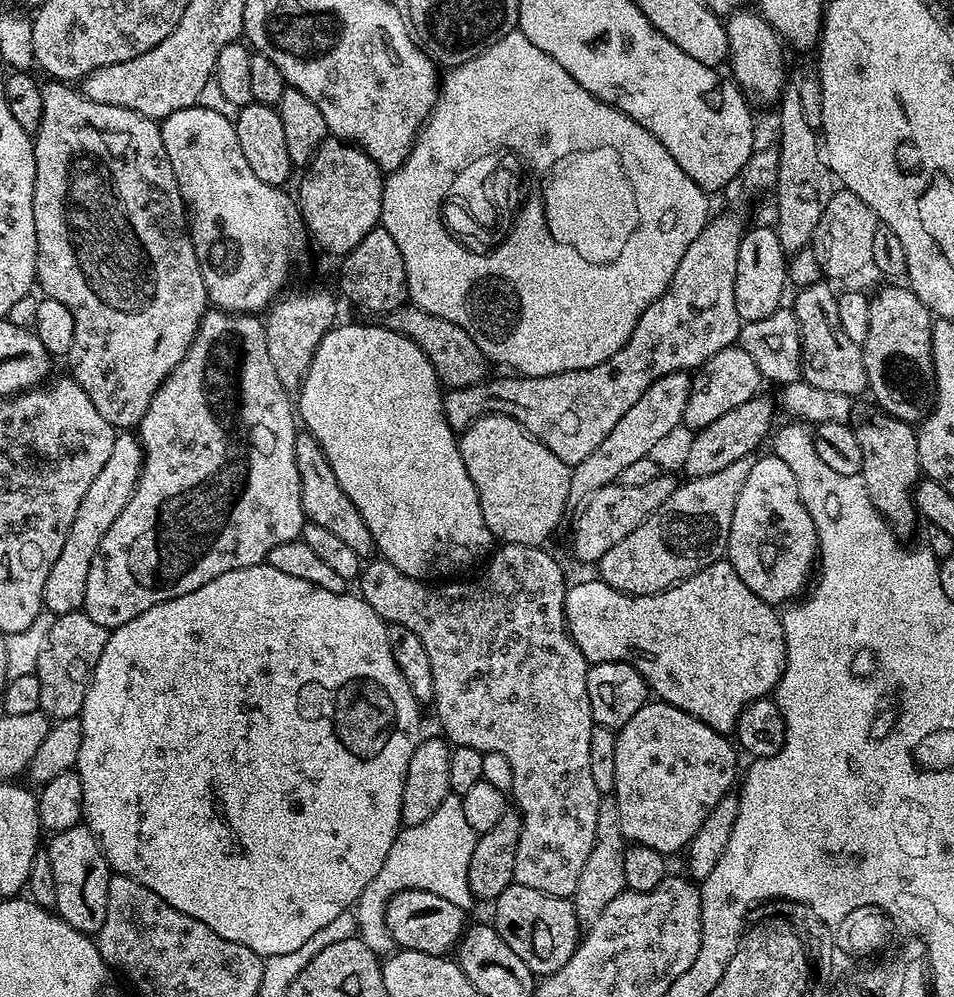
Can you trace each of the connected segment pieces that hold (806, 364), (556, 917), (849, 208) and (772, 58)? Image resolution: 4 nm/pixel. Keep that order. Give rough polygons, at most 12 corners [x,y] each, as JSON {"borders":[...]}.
{"borders":[[[795,293],[802,379],[859,397],[864,353],[842,331],[837,293]],[[512,883],[494,927],[533,977],[582,936],[571,899]],[[834,193],[810,245],[829,281],[867,269],[874,210]],[[759,11],[727,17],[731,79],[753,101],[786,87],[781,37]]]}

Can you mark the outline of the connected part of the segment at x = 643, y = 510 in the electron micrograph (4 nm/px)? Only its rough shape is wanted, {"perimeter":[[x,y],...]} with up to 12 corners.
{"perimeter":[[667,474],[583,501],[573,554],[595,565],[674,494]]}

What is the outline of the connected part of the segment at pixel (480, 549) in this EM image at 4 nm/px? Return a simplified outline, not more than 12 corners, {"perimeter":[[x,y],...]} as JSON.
{"perimeter":[[333,326],[298,393],[377,553],[448,578],[494,548],[409,336]]}

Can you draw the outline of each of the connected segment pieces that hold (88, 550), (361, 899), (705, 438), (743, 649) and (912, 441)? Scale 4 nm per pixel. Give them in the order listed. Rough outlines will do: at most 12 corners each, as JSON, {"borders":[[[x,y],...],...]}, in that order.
{"borders":[[[121,431],[86,490],[44,606],[81,611],[86,574],[144,468],[139,435]],[[461,797],[401,827],[355,902],[358,939],[393,951],[384,907],[402,890],[471,909],[477,835]],[[765,394],[699,429],[684,476],[709,476],[745,459],[773,431]],[[724,558],[649,596],[593,578],[564,622],[725,734],[782,678],[773,605]],[[856,428],[870,502],[897,537],[918,521],[916,428]]]}

